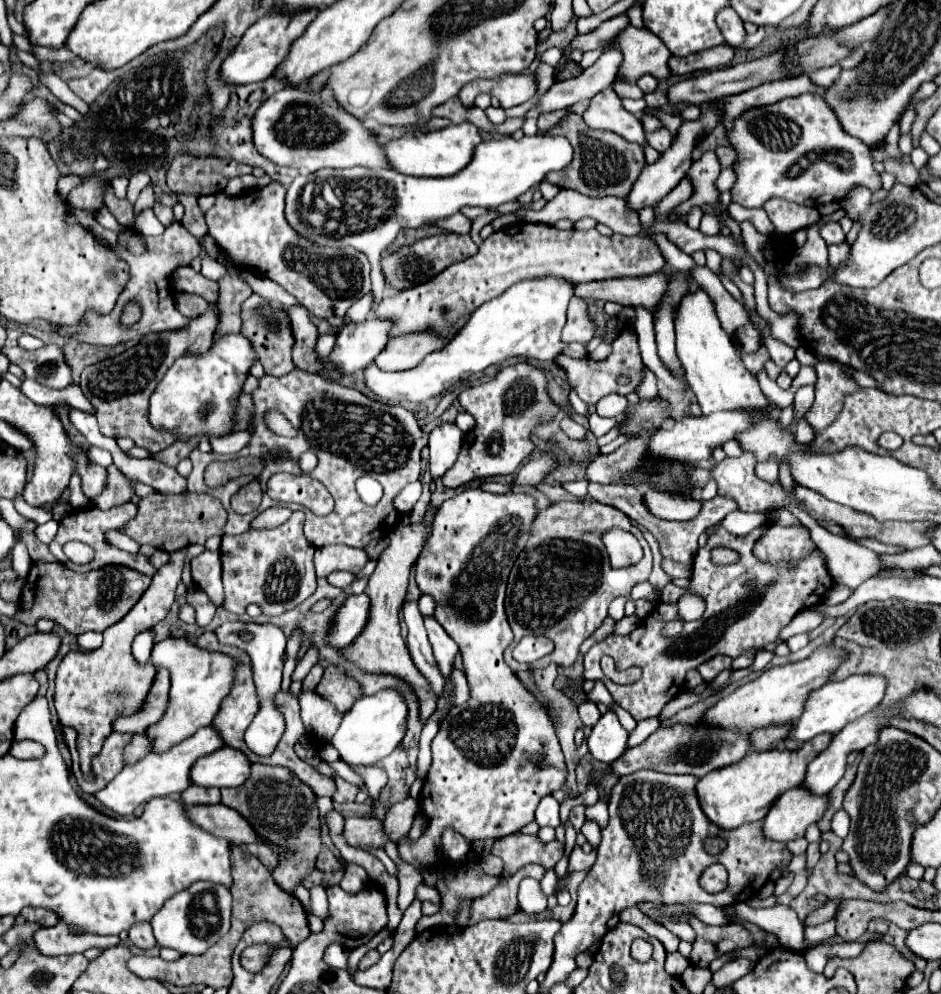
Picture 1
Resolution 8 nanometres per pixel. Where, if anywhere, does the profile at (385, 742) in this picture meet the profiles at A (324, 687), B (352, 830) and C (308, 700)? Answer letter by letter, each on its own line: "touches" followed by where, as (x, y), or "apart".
A: touches (353, 704)
B: apart
C: touches (337, 727)

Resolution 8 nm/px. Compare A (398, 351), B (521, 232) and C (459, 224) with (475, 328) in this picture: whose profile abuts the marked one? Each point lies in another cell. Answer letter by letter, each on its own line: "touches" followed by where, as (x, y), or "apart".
A: touches (412, 366)
B: touches (518, 282)
C: apart

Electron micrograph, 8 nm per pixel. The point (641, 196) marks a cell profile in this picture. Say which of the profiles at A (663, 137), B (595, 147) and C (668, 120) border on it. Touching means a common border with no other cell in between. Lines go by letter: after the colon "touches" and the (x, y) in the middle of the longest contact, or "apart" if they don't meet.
A: touches (668, 146)
B: touches (635, 181)
C: touches (678, 129)

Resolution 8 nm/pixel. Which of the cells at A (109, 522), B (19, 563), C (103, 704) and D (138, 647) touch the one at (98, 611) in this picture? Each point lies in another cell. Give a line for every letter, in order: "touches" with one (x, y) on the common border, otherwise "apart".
A: touches (104, 566)
B: touches (29, 570)
C: touches (131, 607)
D: apart

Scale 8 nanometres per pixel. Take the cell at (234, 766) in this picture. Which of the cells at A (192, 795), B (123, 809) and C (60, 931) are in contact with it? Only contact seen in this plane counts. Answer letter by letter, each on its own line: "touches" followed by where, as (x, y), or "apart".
A: touches (205, 787)
B: touches (197, 759)
C: apart

